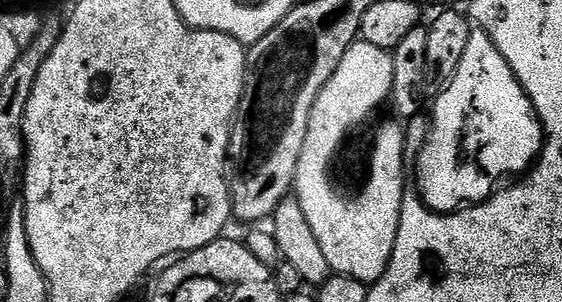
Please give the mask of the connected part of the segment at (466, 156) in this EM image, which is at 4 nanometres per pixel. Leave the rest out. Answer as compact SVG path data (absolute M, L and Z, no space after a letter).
M482 29L473 30L466 54L458 73L443 88L432 107L432 132L416 159L415 186L420 192L424 206L431 211L451 213L465 205L483 203L497 190L499 179L507 175L520 177L535 164L544 149L544 127L536 116L534 105L522 85L514 77L506 57L498 53L494 41Z

